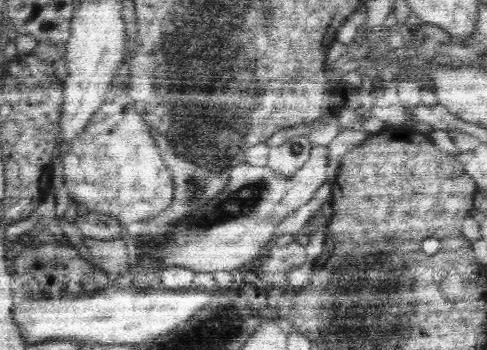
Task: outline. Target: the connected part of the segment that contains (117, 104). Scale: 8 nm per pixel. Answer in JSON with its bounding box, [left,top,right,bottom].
[63,96,174,225]

